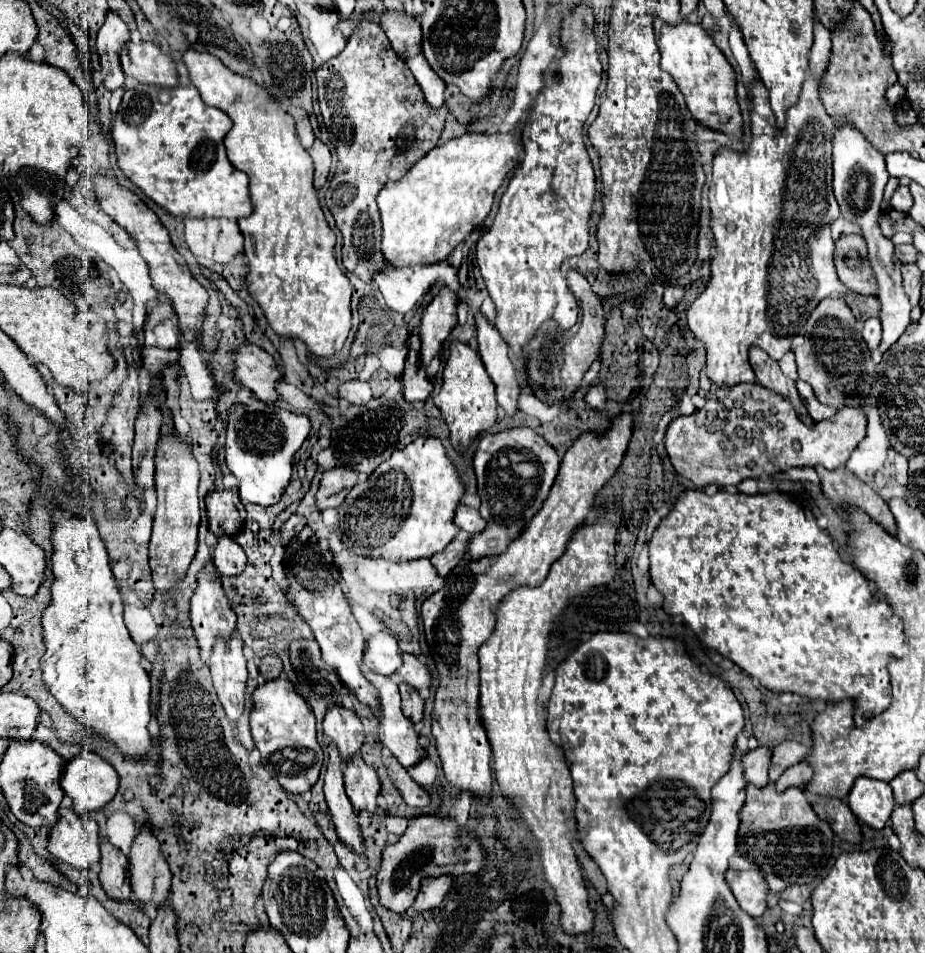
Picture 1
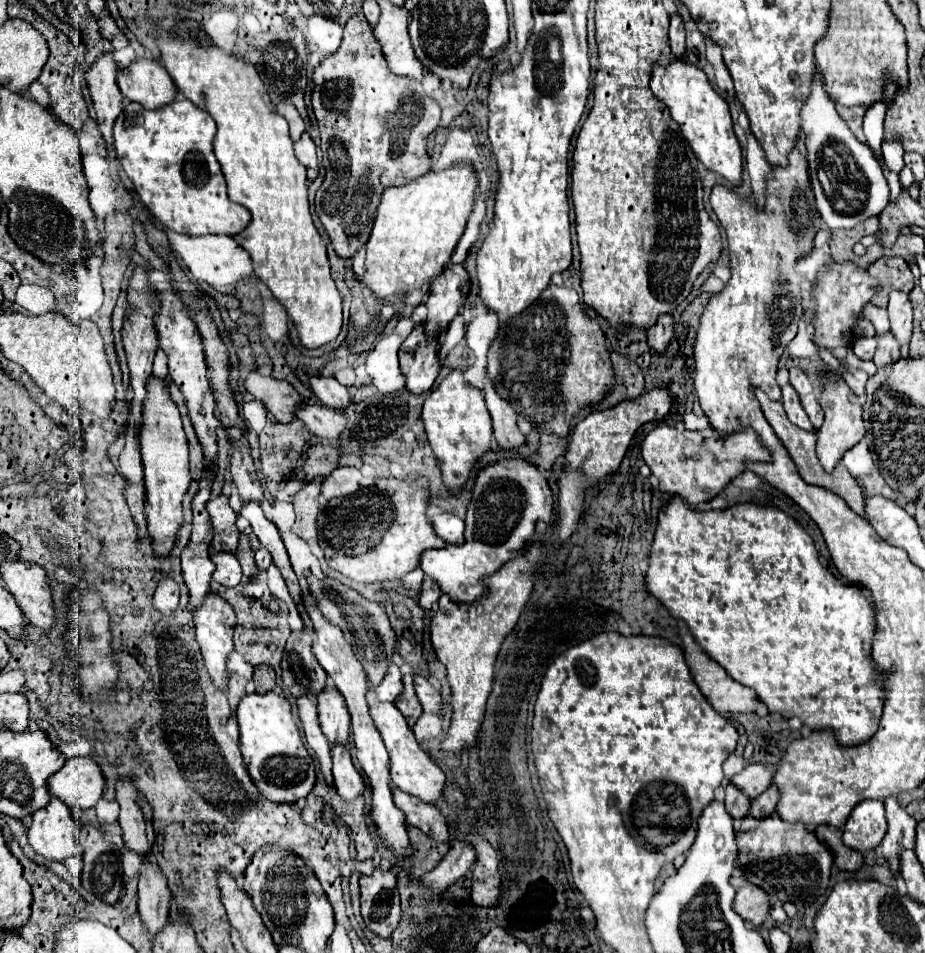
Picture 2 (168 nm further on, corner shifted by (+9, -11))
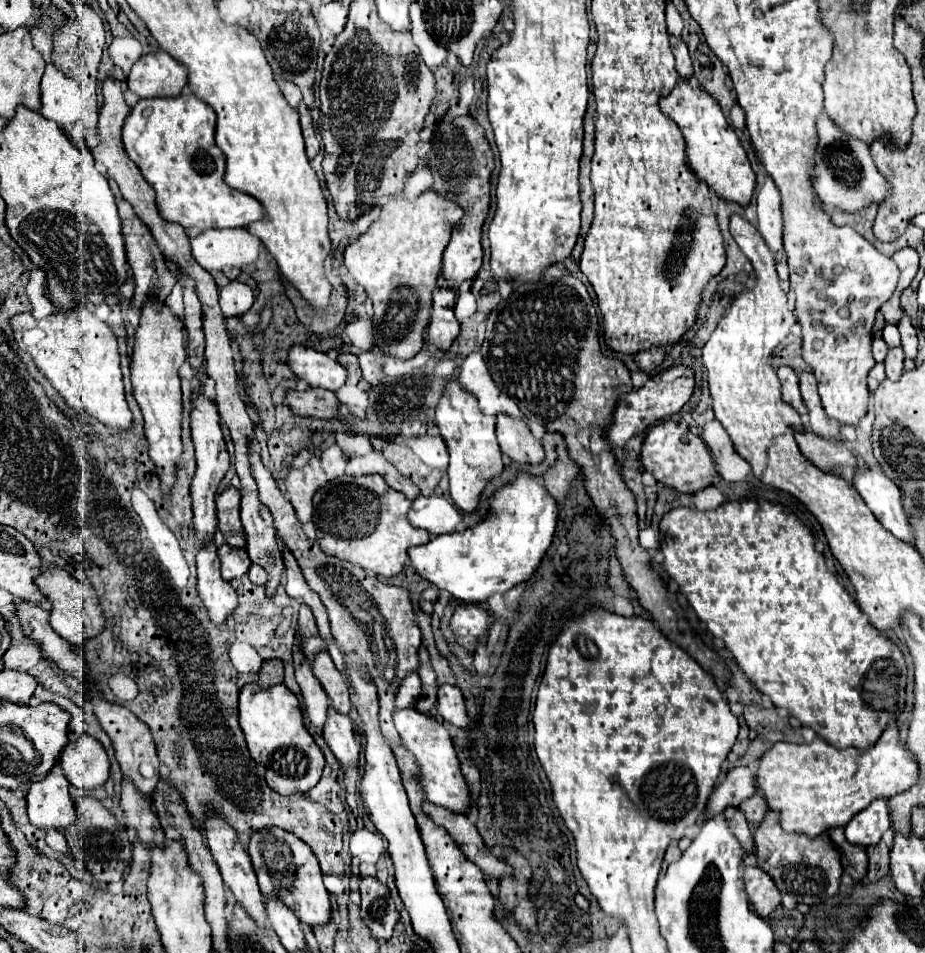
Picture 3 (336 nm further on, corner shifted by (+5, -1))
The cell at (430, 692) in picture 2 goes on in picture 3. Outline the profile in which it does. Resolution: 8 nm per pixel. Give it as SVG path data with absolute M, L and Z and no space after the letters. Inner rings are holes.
M440 686L438 690L438 714L458 726L458 728L474 728L476 722L468 716L466 712L466 704L464 704L464 696L460 692L460 688L456 686Z

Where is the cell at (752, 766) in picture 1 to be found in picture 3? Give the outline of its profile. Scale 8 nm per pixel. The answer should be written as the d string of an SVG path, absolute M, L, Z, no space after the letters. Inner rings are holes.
M728 808L728 810L724 810L724 818L726 818L732 834L740 842L740 846L744 850L744 858L750 856L752 848L754 848L754 840L752 840L752 832L750 832L750 826L748 826L742 810L740 808Z

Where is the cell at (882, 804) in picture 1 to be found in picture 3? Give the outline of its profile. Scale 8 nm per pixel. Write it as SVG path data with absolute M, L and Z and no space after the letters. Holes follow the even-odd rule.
M874 800L868 808L858 812L846 826L846 840L856 846L878 844L882 834L890 828L890 816L884 800Z

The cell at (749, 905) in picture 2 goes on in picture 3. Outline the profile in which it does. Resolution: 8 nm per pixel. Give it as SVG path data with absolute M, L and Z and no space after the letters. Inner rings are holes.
M746 866L744 884L746 884L746 894L750 898L750 904L762 918L768 918L768 914L782 902L776 884L758 866Z

